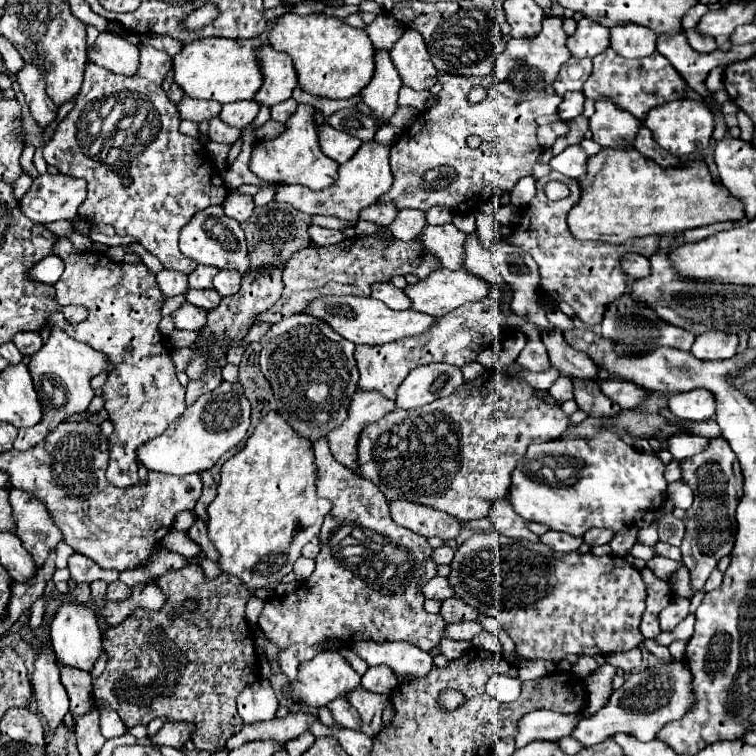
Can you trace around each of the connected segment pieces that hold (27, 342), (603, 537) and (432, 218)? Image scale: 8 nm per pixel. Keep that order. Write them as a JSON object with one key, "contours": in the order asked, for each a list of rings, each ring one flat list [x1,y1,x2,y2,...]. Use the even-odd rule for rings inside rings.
{"contours":[[[21,333,21,335,15,335,13,343,17,345,17,349,23,355,33,355,35,351,41,349,41,335,39,333]],[[589,529,585,535,583,535,583,543,587,545,605,545,609,543,613,537,611,531,601,531,601,529]],[[435,205,425,213,425,217,427,217,429,225,443,225,443,223,449,223,453,219,453,211,449,211,441,205]]]}

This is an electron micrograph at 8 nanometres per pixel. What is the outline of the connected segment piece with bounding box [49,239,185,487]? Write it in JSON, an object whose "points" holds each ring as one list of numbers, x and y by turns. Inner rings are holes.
{"points":[[67,239,57,241,57,251,65,259,65,271,55,283,59,305,83,305,89,315,81,323,65,321,63,313,49,317,49,327,65,331,71,339,87,343,103,351,115,365,105,381,103,397,109,419,115,425,109,437,109,469,107,479,115,487,131,487,137,477,137,449,161,435,185,411,185,387,175,377,169,345,159,333,161,321,161,291,157,291,155,275,143,263,113,263,105,253,75,251]]}

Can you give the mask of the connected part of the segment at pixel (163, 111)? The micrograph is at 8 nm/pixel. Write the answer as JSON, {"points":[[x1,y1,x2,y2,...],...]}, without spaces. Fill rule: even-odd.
{"points":[[141,45,139,69,129,77,87,61,75,107,43,149,43,159,61,173,87,181,89,193,79,207,81,219,115,227,117,235,137,239,165,269,189,275,197,263,181,255,177,247,179,229,197,211,209,205,221,205,227,187,215,163,205,159,201,141,179,133,179,111,161,87,169,69,171,57,151,45],[119,113,121,117,117,117],[125,115,131,115,131,129,121,129,121,141,103,141,113,135,115,129,111,127]]}

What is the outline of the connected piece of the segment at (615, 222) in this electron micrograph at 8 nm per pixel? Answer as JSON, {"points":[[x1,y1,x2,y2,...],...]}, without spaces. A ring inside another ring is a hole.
{"points":[[601,149,597,155,587,161,587,177,581,179,581,199,569,211,567,223,571,235,575,239,601,239,605,243,623,243,631,237,645,235,663,235,663,233,683,233,695,227,743,219,741,201,735,199,725,187,717,187,711,181,711,173,703,161,689,161,677,169,663,169,653,159,641,155,639,151,617,151,617,149]]}

